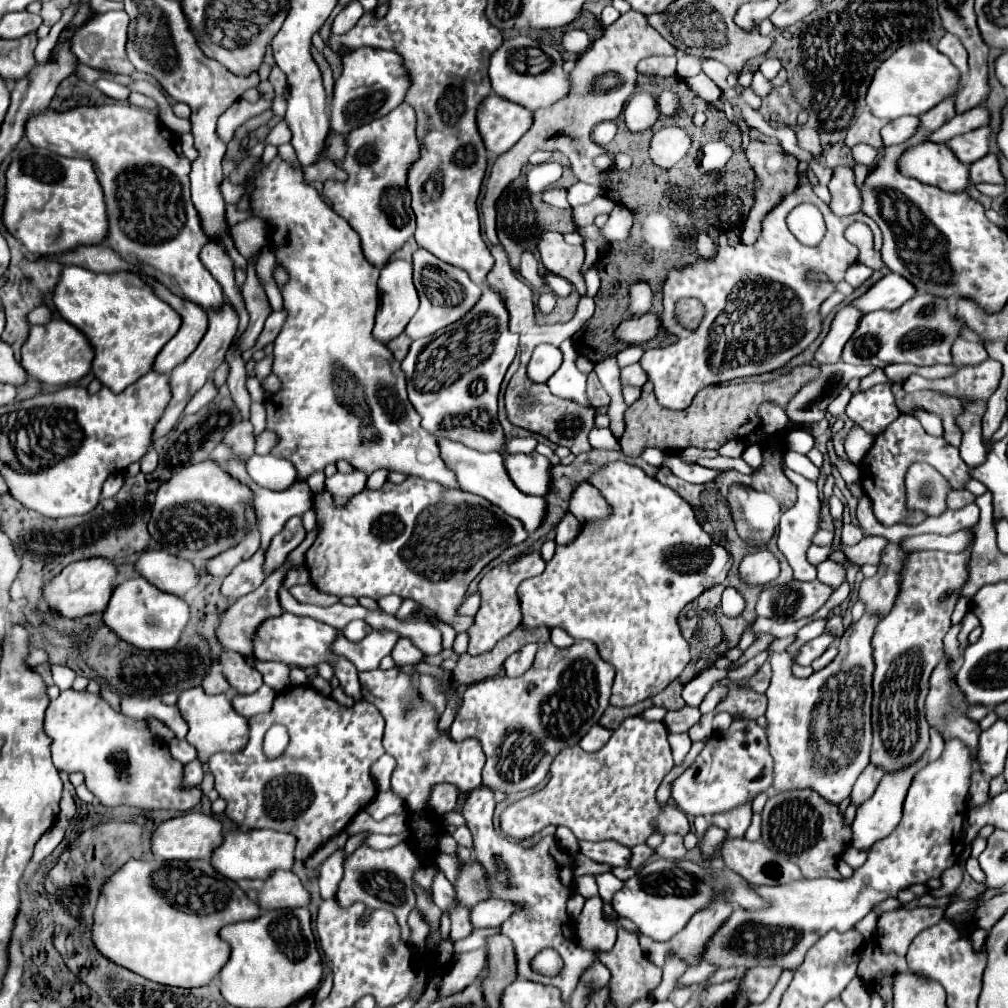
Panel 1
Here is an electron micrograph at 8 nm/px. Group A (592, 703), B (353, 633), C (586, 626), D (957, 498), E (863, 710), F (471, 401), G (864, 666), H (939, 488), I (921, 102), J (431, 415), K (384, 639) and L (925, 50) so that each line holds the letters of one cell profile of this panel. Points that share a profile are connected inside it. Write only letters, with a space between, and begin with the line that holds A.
A
B
C
D
E G
F J
H
I L
K

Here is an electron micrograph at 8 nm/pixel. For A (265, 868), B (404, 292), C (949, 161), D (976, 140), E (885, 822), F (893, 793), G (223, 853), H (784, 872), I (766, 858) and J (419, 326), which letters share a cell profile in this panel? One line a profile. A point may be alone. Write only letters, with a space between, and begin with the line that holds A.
A G
B
C
D
E F
H I
J

